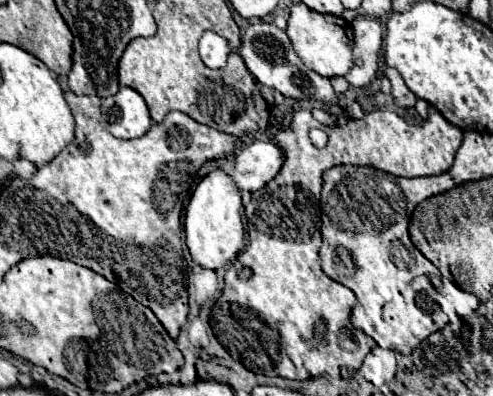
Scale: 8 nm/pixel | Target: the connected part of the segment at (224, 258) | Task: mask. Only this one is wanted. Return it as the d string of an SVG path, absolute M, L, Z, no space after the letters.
M213 169L207 173L191 193L191 201L185 209L185 237L191 257L207 269L219 269L233 261L245 245L245 231L241 223L241 195L229 173Z

